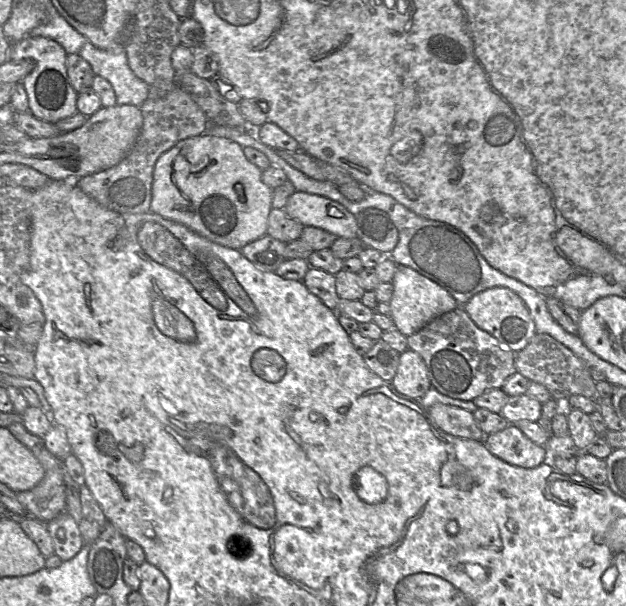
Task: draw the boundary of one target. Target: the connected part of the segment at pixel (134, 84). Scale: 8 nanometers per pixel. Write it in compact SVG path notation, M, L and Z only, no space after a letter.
M87 40L78 54L91 65L95 75L110 82L118 105L140 107L147 100L149 85L130 69L123 41L111 49L100 49Z

